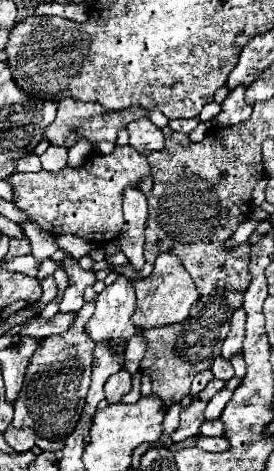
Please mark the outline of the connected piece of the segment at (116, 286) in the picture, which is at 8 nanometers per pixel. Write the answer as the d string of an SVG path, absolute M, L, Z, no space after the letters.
M118 274L116 282L96 296L96 312L86 324L86 334L94 342L126 342L136 334L130 322L134 310L134 286L124 274Z

